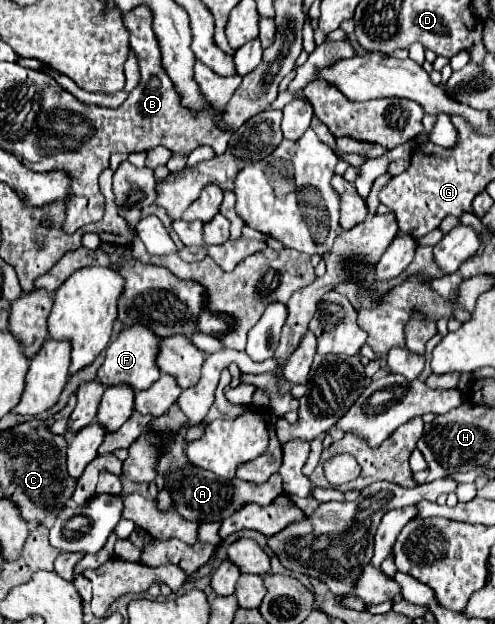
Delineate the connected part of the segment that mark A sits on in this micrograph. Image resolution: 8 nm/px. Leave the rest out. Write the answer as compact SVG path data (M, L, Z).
M186 429L178 435L178 439L174 439L172 449L168 449L158 461L158 473L166 477L166 483L170 483L174 505L178 507L178 513L182 517L186 517L190 521L198 521L198 523L224 521L226 517L230 517L234 511L238 511L246 503L268 505L276 497L288 495L282 487L280 473L274 473L266 483L256 485L256 483L240 481L236 477L230 479L230 481L224 481L222 477L218 477L210 471L204 471L204 469L198 469L198 467L190 465L188 461L184 461L184 435L186 435Z

